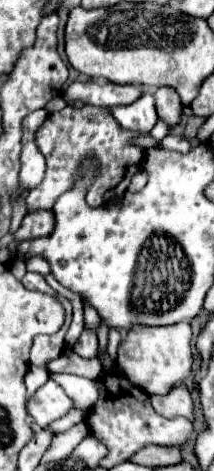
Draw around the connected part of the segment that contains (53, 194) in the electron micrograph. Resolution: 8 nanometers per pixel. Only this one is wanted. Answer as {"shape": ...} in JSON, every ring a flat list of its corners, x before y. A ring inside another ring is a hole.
{"shape":[[71,106,49,114,47,122,43,128,37,132,37,144,47,158,47,174,43,182,29,192,27,196,27,208,53,208,57,198,67,192,75,180,81,176,81,162,87,157,97,156,101,163,101,172,95,176,95,182,87,190,87,204,89,206,103,206,105,202,111,202,119,196,125,194,129,180,133,175,141,170,141,162,145,155,145,149,137,148,131,144,133,138,139,134,121,130,111,116,107,116,107,108,97,108,97,106,85,106,81,110,75,110],[130,163,130,170,127,168],[126,174,130,176,126,176]]}

